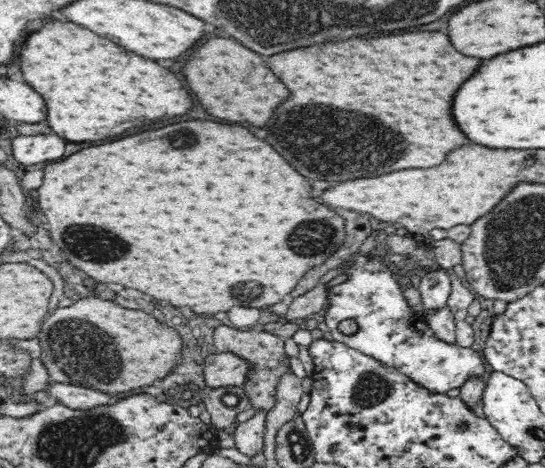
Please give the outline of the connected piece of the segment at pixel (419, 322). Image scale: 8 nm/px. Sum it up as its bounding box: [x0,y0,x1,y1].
[324,252,485,394]

